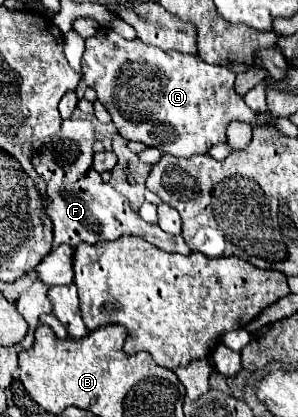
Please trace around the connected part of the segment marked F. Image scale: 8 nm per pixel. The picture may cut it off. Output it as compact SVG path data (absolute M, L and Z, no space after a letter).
M67 119L61 123L61 131L51 137L49 143L33 151L33 167L41 179L45 179L45 195L49 199L47 213L55 225L55 239L51 251L61 243L77 247L79 243L95 245L99 241L115 241L123 235L137 235L155 245L161 251L191 255L191 249L181 235L169 235L159 225L145 223L131 211L129 201L117 193L109 183L101 181L101 175L91 167L93 157L93 123L83 119Z

